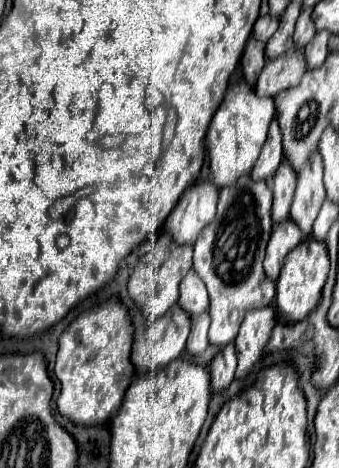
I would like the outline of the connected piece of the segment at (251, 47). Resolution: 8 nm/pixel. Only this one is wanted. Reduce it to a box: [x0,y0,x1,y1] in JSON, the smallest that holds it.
[241,38,265,86]

